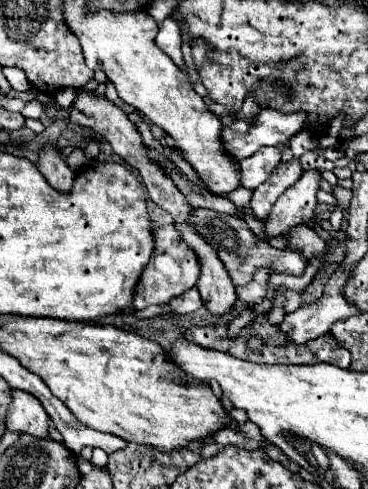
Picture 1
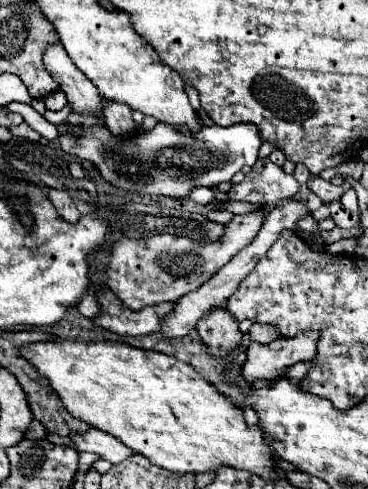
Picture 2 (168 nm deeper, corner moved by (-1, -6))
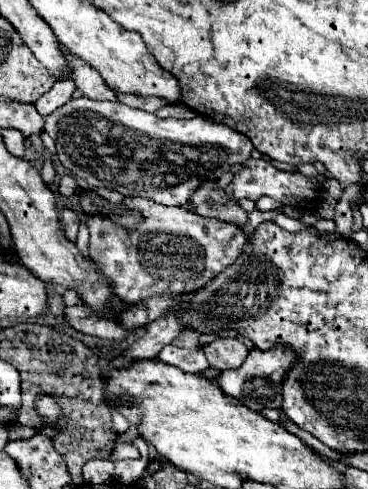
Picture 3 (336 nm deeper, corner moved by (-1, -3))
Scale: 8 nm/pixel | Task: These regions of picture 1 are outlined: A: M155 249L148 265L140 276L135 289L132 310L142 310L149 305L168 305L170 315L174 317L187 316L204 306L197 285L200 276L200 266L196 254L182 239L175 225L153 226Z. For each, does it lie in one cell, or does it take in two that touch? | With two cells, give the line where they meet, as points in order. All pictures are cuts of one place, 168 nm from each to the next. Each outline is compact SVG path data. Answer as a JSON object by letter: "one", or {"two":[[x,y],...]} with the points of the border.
{"A":{"two":[[195,286],[173,297],[168,304]]}}

